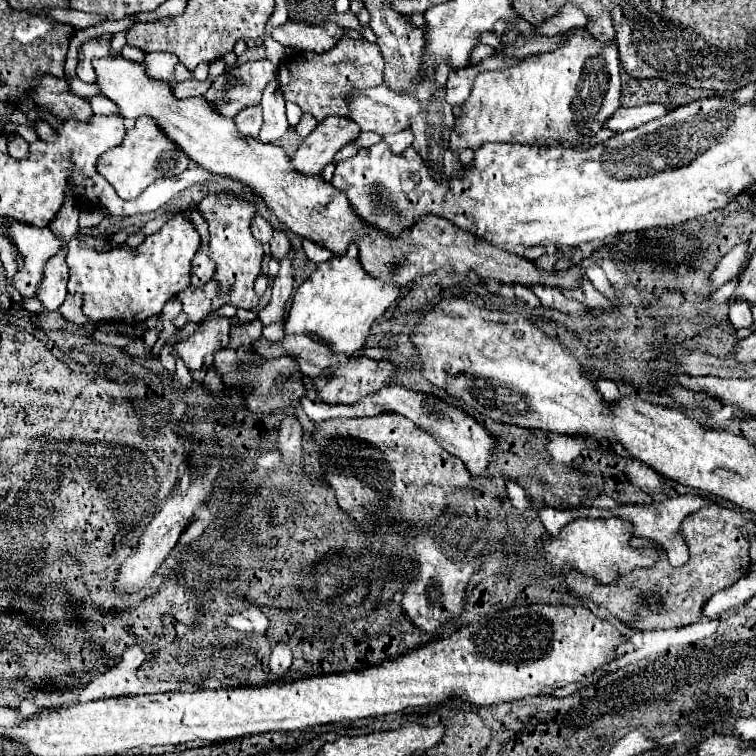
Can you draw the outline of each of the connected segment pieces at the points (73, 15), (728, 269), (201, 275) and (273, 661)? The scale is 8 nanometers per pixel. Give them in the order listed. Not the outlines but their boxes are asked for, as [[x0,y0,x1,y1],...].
[[45,8,105,28],[709,242,747,288],[191,244,215,286],[269,644,291,678]]

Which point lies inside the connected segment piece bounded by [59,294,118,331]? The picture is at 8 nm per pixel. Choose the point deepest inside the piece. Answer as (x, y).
(71, 310)

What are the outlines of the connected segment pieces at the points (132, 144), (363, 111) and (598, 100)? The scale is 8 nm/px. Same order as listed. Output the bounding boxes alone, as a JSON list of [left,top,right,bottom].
[[97,116,191,200],[347,84,419,136],[451,28,621,152]]

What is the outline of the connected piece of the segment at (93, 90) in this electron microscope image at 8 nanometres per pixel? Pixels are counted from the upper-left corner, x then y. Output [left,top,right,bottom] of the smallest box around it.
[67,78,102,97]

